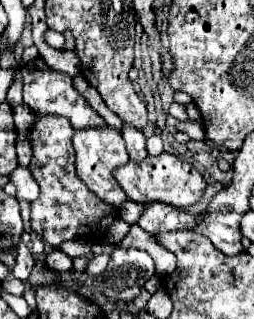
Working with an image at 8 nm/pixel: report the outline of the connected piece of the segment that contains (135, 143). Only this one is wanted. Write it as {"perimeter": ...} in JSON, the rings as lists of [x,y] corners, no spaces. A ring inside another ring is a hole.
{"perimeter":[[[123,122],[123,128],[121,128],[121,134],[127,142],[127,152],[131,156],[133,162],[141,162],[147,158],[147,150],[145,150],[145,136],[141,130],[137,130],[135,126]]]}

